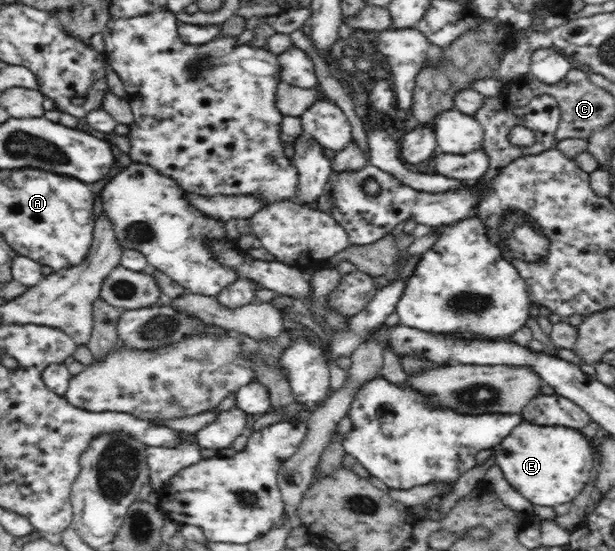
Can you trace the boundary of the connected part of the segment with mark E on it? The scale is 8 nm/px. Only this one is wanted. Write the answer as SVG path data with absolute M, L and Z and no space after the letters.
M522 420L511 434L504 438L496 447L493 448L495 454L495 464L502 469L504 477L510 482L524 498L530 500L538 506L558 506L564 502L571 502L572 499L584 488L590 470L595 448L592 442L586 440L583 434L575 428L565 426L538 426L527 420Z

